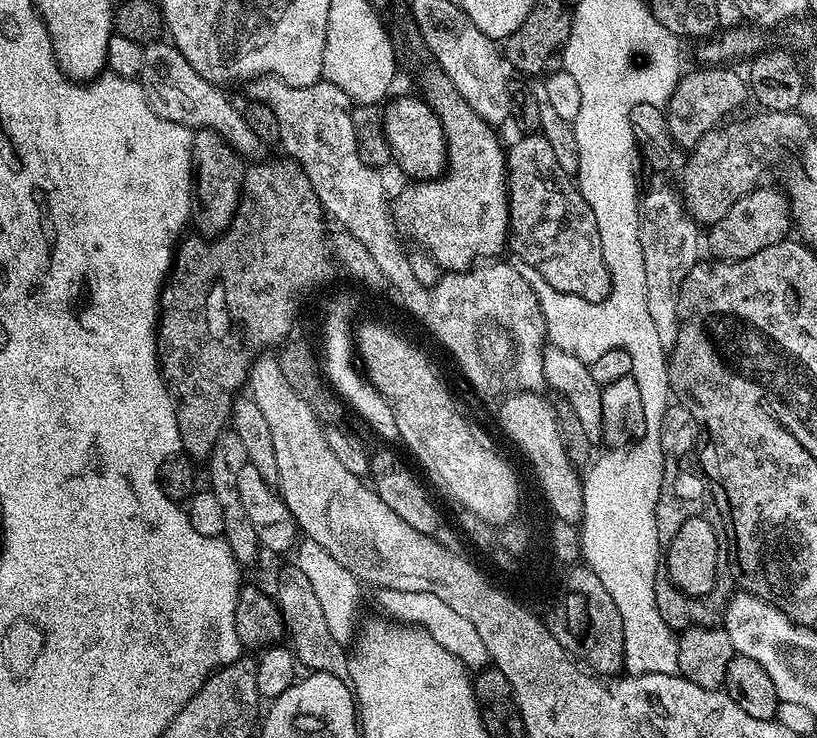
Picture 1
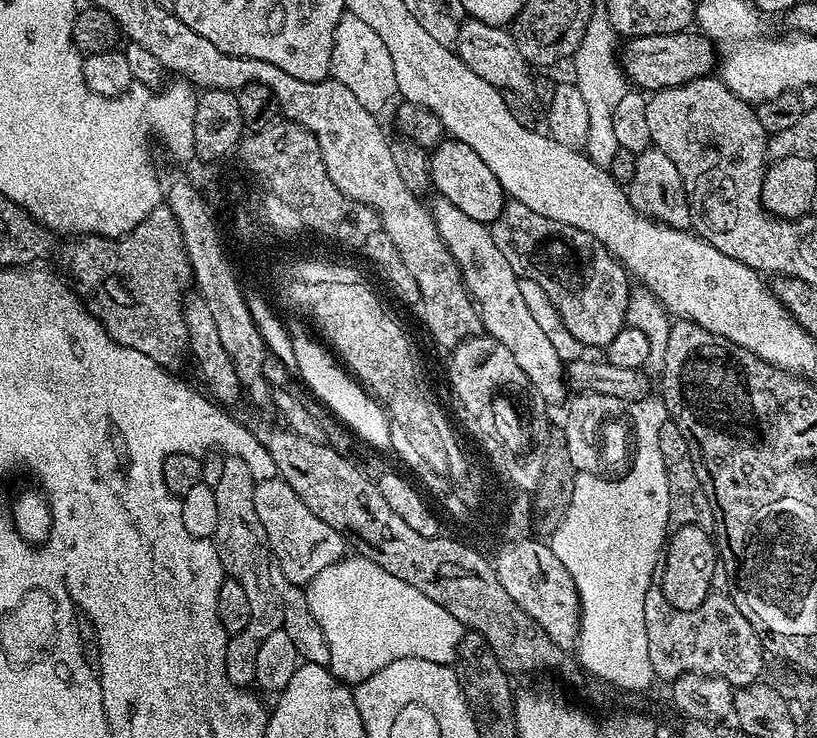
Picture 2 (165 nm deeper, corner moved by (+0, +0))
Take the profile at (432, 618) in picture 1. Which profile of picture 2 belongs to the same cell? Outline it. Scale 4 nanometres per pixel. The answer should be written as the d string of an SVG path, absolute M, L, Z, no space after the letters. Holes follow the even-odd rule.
M359 554L345 555L337 564L326 566L326 570L322 570L306 585L306 591L310 614L314 614L314 622L318 622L326 638L326 667L349 686L368 680L375 672L382 670L382 666L398 658L422 658L426 662L451 665L456 659L460 639L466 631L464 625L458 622L458 618L450 614L450 610L446 610L438 602L433 602L431 598L426 598L422 590L414 590L410 582L394 578L394 574Z

